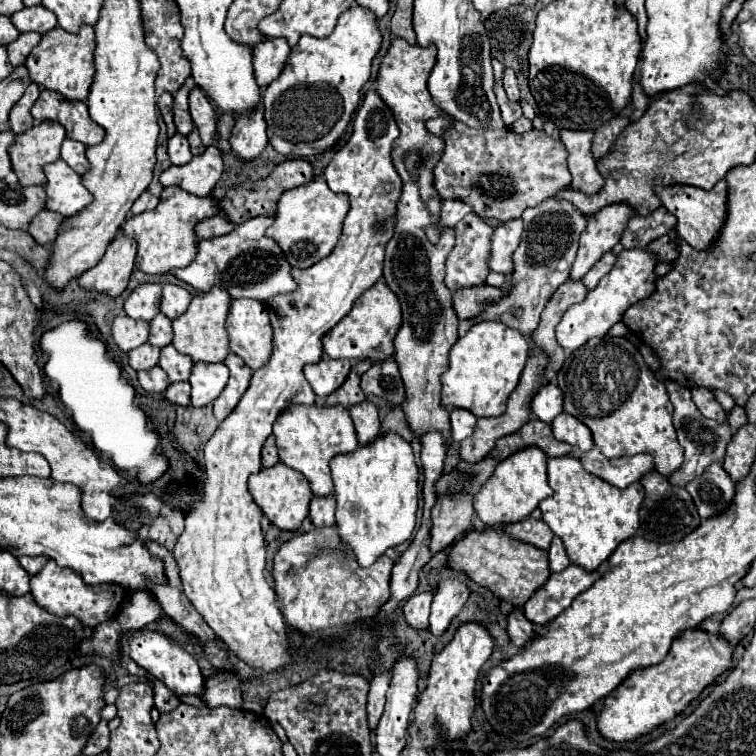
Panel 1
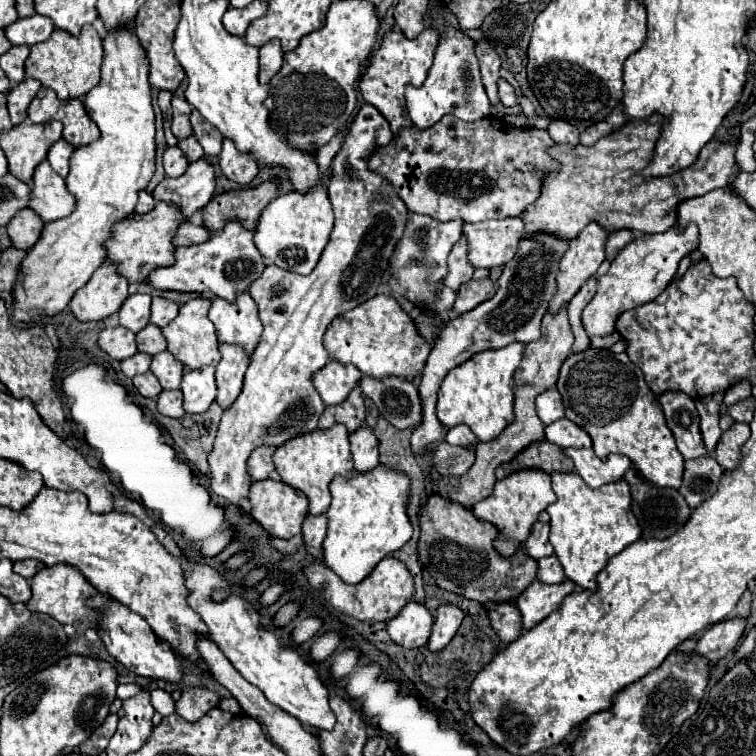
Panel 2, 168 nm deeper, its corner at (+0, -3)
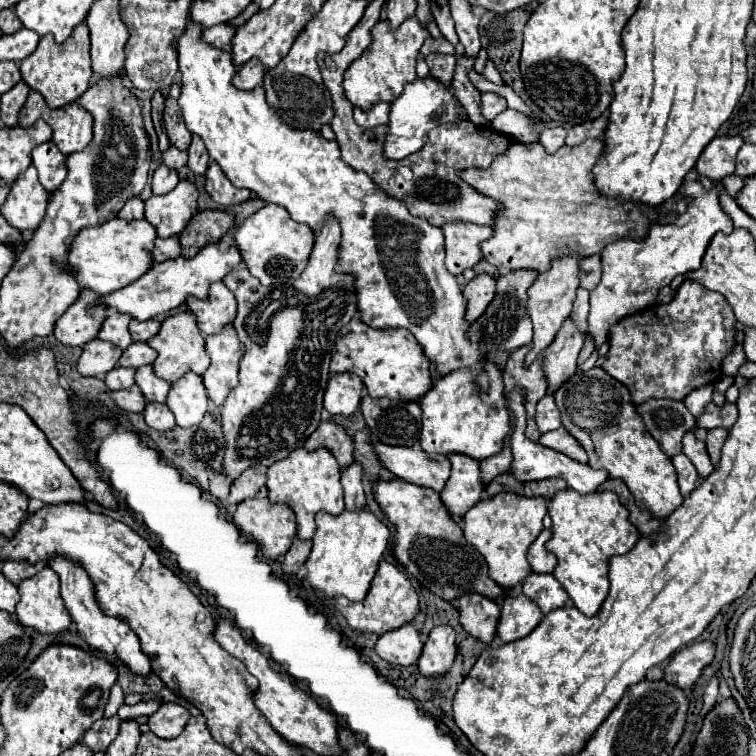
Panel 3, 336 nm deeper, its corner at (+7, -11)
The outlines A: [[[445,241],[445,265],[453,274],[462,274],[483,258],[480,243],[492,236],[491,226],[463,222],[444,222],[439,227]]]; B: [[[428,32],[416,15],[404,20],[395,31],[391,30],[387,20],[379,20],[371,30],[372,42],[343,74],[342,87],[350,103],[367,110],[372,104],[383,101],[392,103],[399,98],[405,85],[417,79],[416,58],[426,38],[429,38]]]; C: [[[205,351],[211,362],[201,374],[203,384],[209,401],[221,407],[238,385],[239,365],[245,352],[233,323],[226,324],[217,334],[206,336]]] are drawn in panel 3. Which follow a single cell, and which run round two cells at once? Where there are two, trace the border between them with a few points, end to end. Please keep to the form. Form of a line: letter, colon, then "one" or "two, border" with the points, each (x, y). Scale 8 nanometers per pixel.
A: one
B: one
C: one

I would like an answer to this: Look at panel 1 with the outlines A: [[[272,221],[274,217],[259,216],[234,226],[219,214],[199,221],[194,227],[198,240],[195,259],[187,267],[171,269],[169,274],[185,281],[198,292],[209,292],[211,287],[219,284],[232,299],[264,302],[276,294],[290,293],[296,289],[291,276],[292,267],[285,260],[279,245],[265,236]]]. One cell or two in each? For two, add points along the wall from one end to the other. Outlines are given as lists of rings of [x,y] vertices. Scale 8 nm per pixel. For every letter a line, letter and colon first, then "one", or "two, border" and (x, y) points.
A: two, border (234, 227), (225, 234), (198, 240)

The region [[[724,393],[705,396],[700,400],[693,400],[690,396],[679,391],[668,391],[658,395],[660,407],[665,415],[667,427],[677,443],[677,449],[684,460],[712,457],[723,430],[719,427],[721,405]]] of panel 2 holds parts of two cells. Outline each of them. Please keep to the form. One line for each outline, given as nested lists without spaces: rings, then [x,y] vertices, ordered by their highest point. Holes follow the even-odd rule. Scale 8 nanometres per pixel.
[[[668,391],[658,397],[667,427],[671,430],[684,460],[712,457],[713,453],[706,448],[701,435],[696,400],[679,391]]]
[[[717,393],[714,396],[705,396],[696,401],[696,410],[700,416],[700,431],[703,442],[709,452],[714,453],[723,430],[719,427],[721,405],[723,404],[724,393]]]

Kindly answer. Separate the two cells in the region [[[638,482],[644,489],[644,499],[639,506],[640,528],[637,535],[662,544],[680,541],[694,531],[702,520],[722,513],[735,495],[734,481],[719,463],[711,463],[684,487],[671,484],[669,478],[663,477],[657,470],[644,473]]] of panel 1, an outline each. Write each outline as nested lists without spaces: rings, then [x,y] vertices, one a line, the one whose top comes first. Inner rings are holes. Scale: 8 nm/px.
[[[711,463],[703,473],[684,485],[691,495],[701,520],[727,509],[735,495],[735,484],[722,464]]]
[[[657,470],[644,473],[638,482],[644,489],[644,499],[639,506],[638,536],[662,544],[677,542],[702,523],[695,502],[684,487],[671,484],[669,478],[663,477]]]

